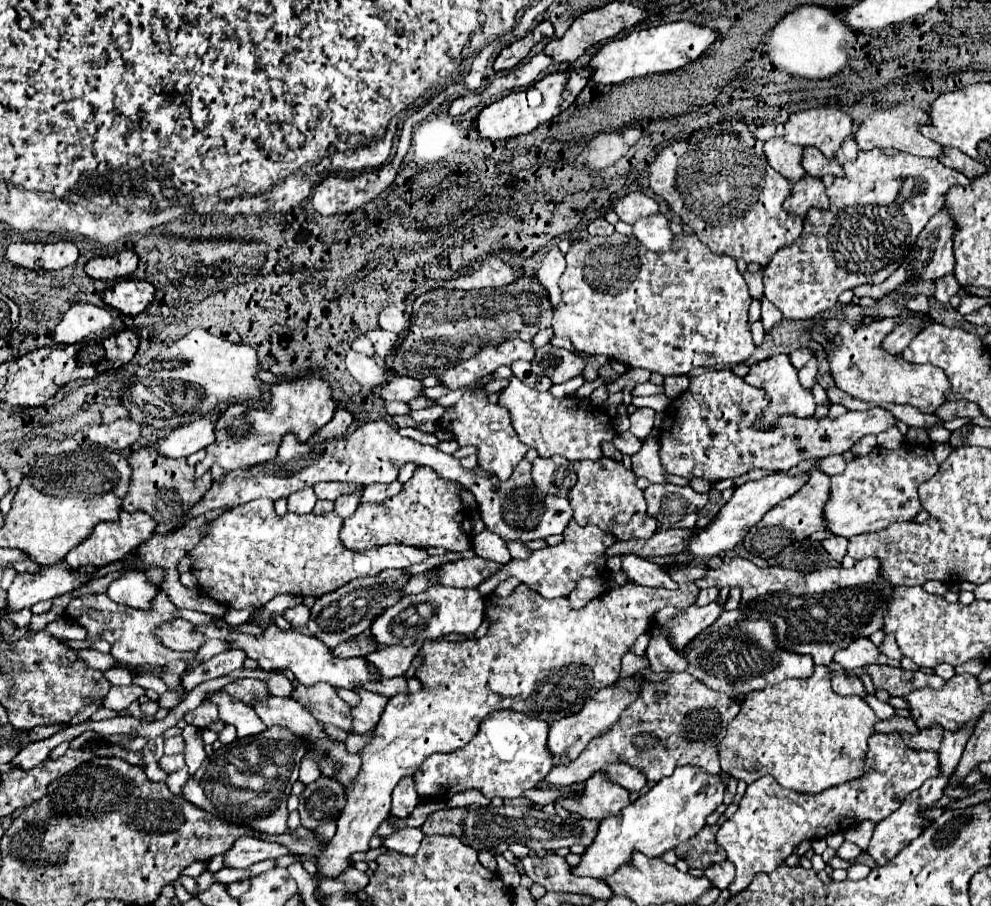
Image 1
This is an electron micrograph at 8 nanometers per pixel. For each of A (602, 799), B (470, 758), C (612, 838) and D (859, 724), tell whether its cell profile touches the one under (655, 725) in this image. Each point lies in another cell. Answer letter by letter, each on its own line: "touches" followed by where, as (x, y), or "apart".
A: touches (593, 773)
B: touches (545, 775)
C: touches (693, 766)
D: touches (724, 736)

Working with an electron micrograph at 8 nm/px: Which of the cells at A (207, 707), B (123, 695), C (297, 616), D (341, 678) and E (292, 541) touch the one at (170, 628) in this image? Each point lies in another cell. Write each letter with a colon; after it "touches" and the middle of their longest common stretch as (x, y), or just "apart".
A: apart
B: apart
C: apart
D: touches (200, 632)
E: apart

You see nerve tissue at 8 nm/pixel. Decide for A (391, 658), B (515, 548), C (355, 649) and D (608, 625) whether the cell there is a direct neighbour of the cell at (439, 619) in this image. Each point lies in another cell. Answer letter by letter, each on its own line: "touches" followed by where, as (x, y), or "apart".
A: touches (401, 645)
B: apart
C: touches (373, 639)
D: touches (484, 607)

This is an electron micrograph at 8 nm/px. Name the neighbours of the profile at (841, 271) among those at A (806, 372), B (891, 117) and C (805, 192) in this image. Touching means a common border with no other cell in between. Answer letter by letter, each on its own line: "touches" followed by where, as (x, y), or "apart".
A: apart
B: touches (900, 150)
C: touches (820, 208)

